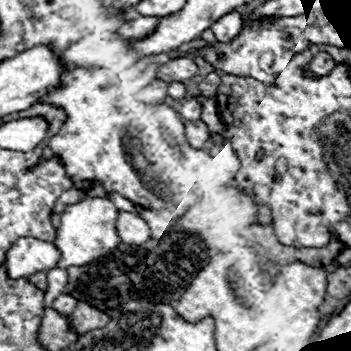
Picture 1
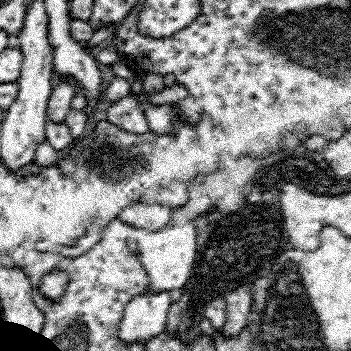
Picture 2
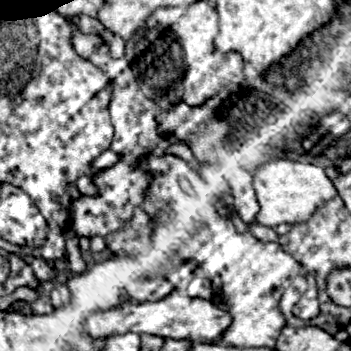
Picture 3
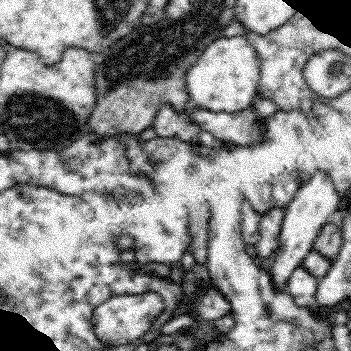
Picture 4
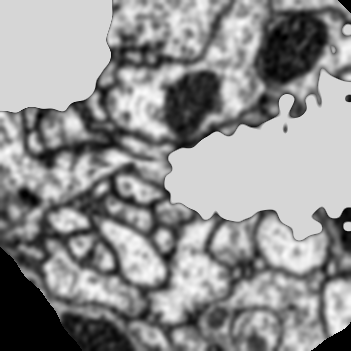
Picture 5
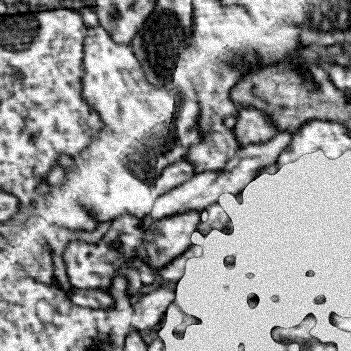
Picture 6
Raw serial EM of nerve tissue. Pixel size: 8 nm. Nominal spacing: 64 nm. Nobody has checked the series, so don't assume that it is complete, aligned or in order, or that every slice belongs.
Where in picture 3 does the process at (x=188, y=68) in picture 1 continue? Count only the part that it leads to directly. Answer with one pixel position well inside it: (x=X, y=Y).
(x=146, y=290)

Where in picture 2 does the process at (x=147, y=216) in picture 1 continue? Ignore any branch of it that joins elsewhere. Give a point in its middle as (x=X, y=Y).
(x=175, y=195)

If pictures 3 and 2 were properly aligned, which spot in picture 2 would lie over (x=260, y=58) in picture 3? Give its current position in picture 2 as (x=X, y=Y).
(x=308, y=271)

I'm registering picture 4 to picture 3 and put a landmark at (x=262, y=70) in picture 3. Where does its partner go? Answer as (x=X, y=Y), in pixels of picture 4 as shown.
(x=96, y=36)

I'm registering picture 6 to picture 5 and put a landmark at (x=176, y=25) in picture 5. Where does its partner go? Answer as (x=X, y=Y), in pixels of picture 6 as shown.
(x=68, y=123)

